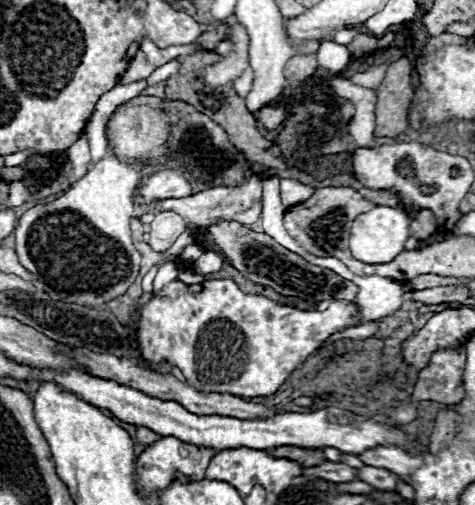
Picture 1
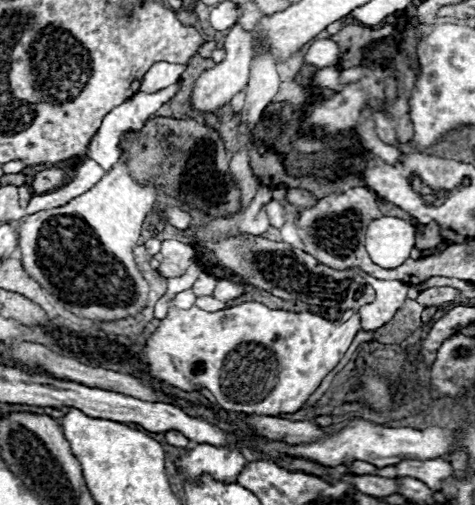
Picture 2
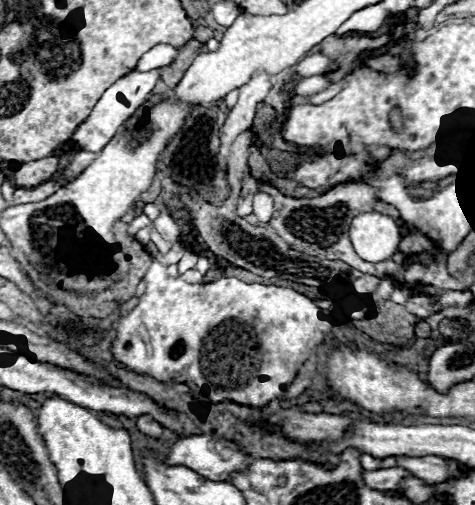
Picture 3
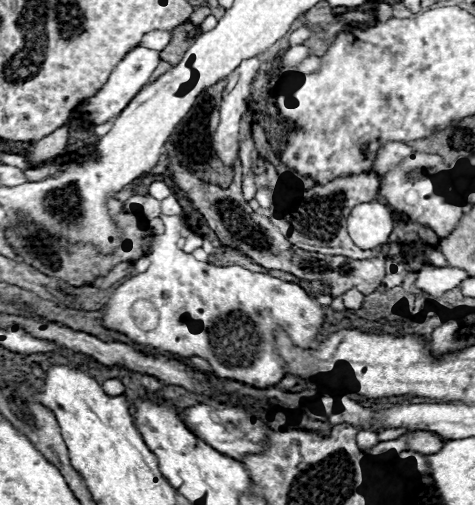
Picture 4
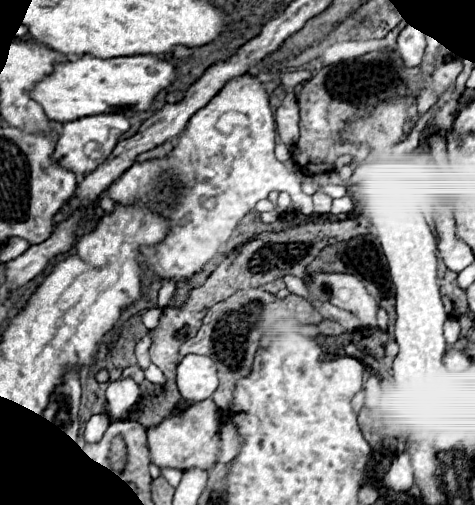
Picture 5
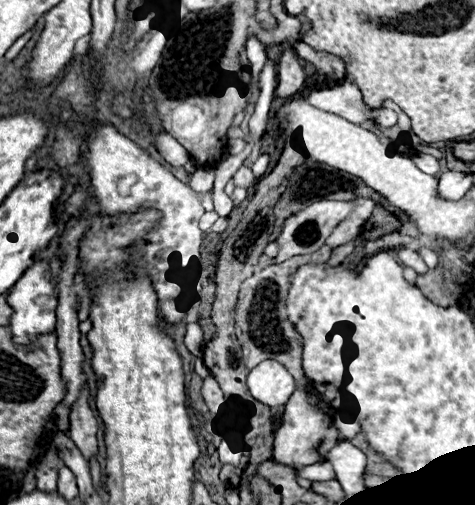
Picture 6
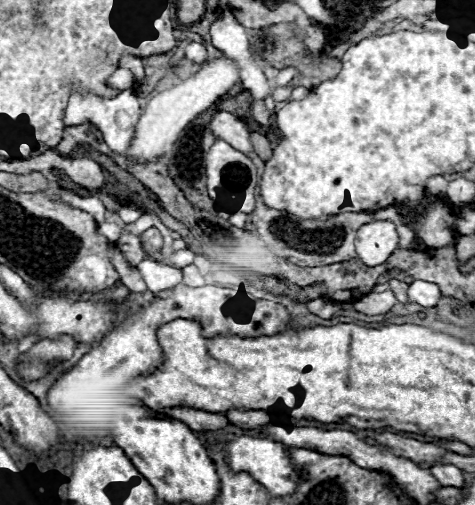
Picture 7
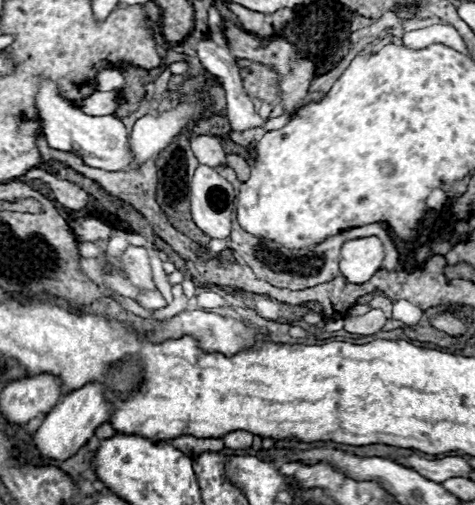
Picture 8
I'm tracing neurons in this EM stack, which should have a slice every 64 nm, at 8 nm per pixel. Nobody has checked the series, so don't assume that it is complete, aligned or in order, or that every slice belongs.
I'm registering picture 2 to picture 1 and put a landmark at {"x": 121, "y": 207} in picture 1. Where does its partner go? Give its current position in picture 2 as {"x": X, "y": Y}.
{"x": 128, "y": 230}

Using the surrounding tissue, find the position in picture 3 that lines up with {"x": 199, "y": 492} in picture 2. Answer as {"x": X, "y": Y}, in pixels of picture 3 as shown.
{"x": 172, "y": 487}

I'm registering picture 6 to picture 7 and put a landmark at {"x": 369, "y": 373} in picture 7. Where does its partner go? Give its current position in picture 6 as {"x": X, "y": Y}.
{"x": 146, "y": 402}

